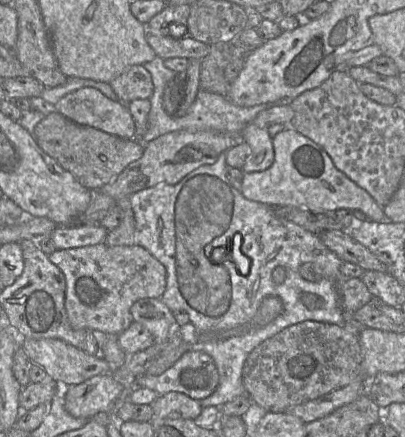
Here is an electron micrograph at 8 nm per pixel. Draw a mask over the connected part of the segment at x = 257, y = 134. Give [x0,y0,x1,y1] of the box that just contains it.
[241,124,274,173]

